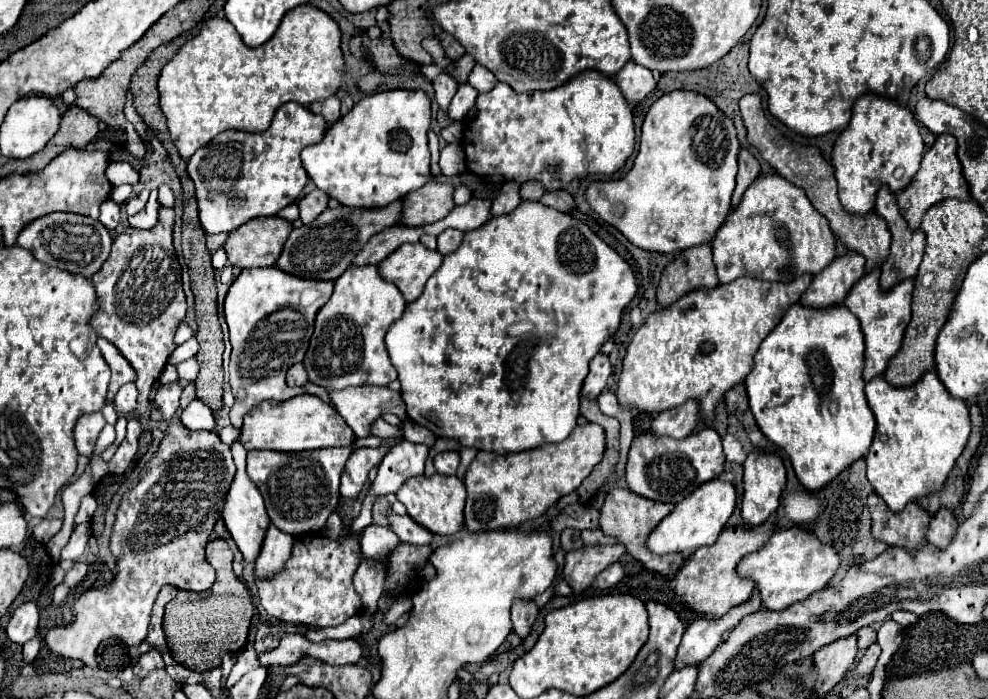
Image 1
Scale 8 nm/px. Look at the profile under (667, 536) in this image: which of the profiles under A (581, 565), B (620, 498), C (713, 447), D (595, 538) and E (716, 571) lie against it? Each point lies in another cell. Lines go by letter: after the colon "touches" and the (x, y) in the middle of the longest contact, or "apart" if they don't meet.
A: apart
B: touches (653, 530)
C: touches (698, 486)
D: apart
E: touches (709, 544)

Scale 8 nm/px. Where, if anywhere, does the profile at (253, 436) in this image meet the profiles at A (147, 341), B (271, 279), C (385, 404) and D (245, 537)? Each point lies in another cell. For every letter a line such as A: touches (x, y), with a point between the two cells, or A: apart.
A: apart
B: touches (267, 400)
C: touches (344, 421)
D: touches (242, 445)

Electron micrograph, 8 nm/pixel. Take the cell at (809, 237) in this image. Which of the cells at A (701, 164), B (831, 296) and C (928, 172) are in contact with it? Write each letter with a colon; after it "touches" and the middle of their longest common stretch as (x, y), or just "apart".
A: touches (720, 225)
B: touches (824, 267)
C: apart

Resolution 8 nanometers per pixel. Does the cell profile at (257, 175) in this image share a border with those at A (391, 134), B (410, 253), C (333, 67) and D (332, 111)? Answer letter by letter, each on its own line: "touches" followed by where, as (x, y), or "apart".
A: touches (307, 146)
B: apart
C: touches (248, 131)
D: touches (318, 114)

